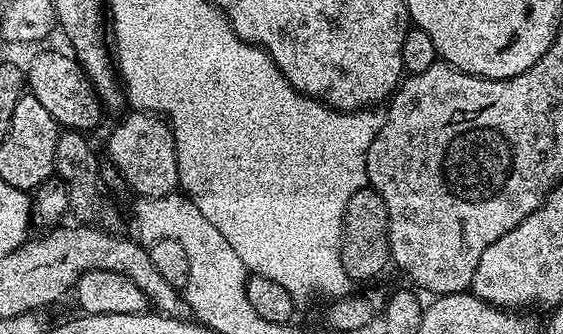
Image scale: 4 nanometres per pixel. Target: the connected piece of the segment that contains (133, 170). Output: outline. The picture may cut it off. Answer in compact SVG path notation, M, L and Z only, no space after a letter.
M128 111L128 116L116 126L107 140L106 159L124 176L128 189L136 197L161 196L179 188L177 150L171 126L162 116L150 112Z

